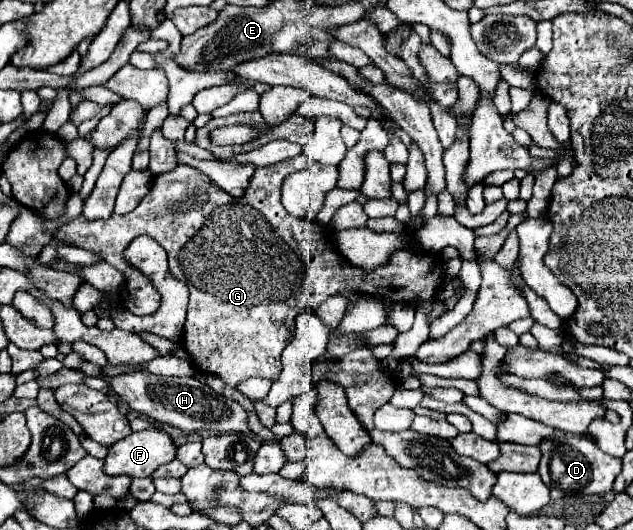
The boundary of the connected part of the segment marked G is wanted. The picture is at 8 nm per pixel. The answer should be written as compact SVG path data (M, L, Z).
M298 155L292 159L286 159L278 165L256 169L250 177L250 185L244 191L242 197L230 197L226 191L216 187L214 181L210 181L202 171L178 165L174 171L166 175L158 175L154 179L152 189L148 195L140 201L140 205L128 213L128 215L110 215L104 221L90 221L86 223L80 217L70 221L68 225L62 225L56 237L66 239L72 245L96 251L102 255L104 261L120 269L126 277L124 291L120 293L120 303L134 315L152 315L160 307L160 295L156 295L156 289L150 283L140 281L140 271L132 267L124 259L124 249L132 243L132 239L140 235L148 235L156 239L168 253L168 271L174 279L182 281L190 289L190 303L188 303L188 315L184 323L184 349L194 359L196 367L204 373L214 373L222 377L228 385L236 387L240 379L248 377L266 377L270 381L276 381L282 363L280 355L284 347L294 337L294 317L306 309L316 309L318 303L326 301L334 293L346 293L348 297L354 297L358 293L368 295L380 295L394 303L412 303L419 305L422 300L430 300L434 297L436 289L444 281L442 263L436 263L430 255L420 251L398 251L390 257L390 261L384 267L378 267L374 271L364 271L354 265L346 265L346 259L340 257L338 251L332 249L329 237L320 233L312 221L290 217L280 201L280 187L282 181L300 169L308 167L308 155Z

